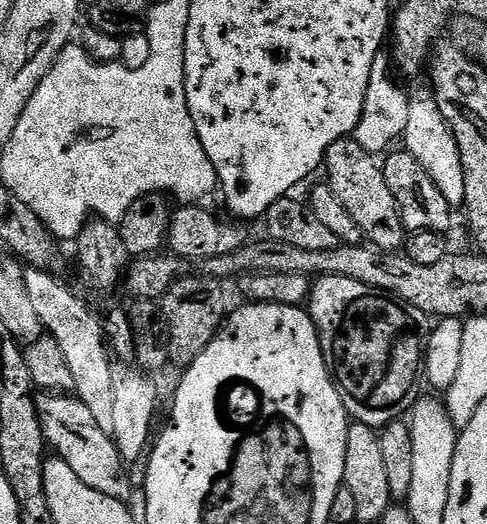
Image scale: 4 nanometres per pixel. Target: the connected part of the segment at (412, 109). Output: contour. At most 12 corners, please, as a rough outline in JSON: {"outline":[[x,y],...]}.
{"outline":[[412,89],[404,150],[453,209],[465,205],[456,137],[434,90]]}

